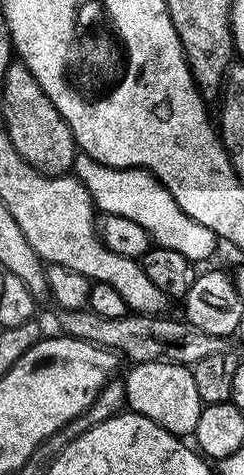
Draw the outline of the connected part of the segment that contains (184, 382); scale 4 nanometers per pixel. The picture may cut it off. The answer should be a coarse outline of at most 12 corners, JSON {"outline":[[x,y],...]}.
{"outline":[[163,361],[124,377],[129,412],[185,438],[203,407],[193,372]]}

